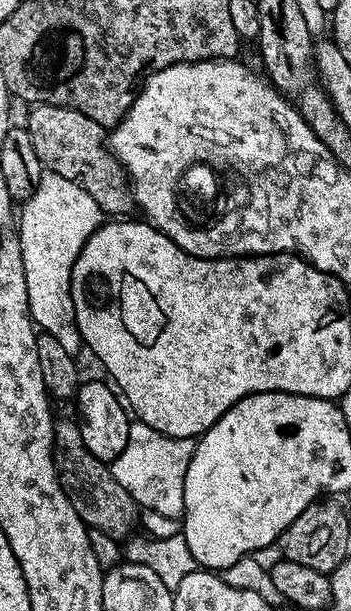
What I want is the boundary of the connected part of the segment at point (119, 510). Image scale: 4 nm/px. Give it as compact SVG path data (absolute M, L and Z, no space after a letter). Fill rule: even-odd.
M57 419L52 430L52 457L58 482L78 518L89 529L101 532L117 542L133 535L138 524L138 505L114 478L111 467L90 454L83 445L82 434L75 419ZM134 527L135 528L132 528Z

